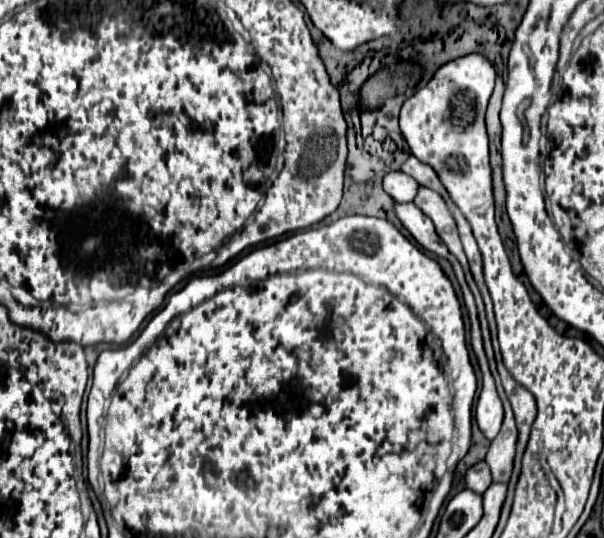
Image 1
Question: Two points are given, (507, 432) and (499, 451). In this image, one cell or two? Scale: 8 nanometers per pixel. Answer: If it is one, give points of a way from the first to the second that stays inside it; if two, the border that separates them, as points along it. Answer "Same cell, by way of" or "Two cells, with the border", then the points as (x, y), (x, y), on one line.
Same cell, by way of (500, 442)

